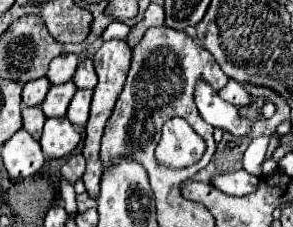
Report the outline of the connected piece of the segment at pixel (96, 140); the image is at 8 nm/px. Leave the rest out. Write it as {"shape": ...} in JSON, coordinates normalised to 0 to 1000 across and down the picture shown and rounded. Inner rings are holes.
{"shape":[[[372,176],[372,185],[352,185],[352,203],[331,220],[324,256],[324,308],[331,308],[331,335],[338,335],[338,370],[324,379],[317,396],[317,449],[311,449],[311,511],[304,511],[304,537],[290,555],[290,643],[283,643],[283,687],[297,705],[297,749],[283,767],[283,811],[297,828],[297,855],[304,872],[331,881],[338,863],[338,802],[345,802],[345,705],[338,705],[338,661],[345,661],[345,608],[352,608],[352,573],[358,573],[358,546],[386,493],[386,467],[420,396],[420,370],[427,370],[427,344],[433,344],[433,317],[440,317],[440,273],[447,273],[447,220],[440,203],[420,185],[420,176]]]}

